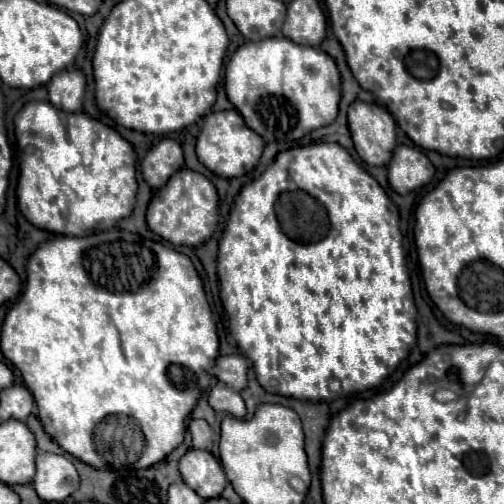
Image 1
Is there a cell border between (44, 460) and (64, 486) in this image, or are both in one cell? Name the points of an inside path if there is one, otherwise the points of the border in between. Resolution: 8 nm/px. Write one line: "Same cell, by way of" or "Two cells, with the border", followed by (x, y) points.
Same cell, by way of (58, 489)

